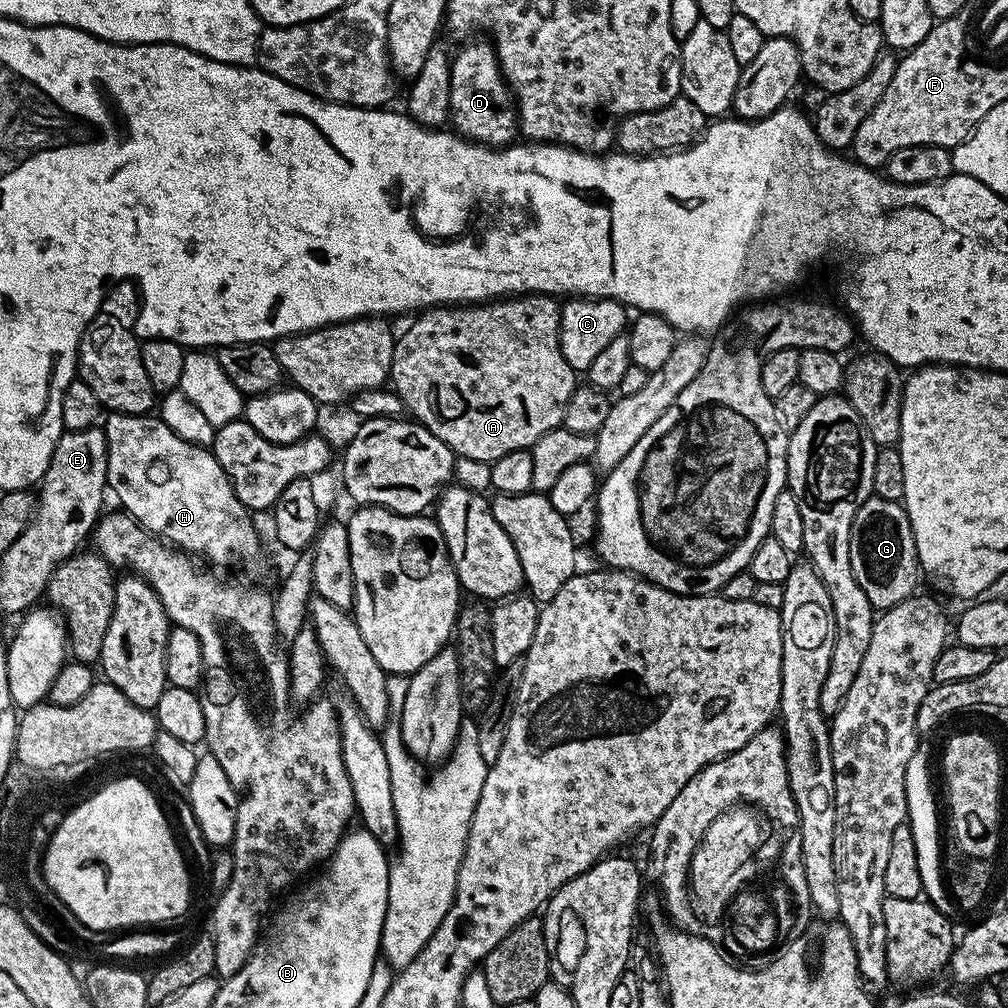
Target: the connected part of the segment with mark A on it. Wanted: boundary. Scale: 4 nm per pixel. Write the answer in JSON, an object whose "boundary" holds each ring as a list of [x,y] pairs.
{"boundary":[[[521,294],[467,306],[437,306],[421,311],[413,320],[416,321],[404,333],[399,333],[394,346],[390,384],[416,423],[430,430],[430,434],[442,438],[442,442],[446,442],[446,446],[450,446],[457,457],[491,462],[514,450],[531,449],[532,444],[542,438],[542,434],[563,425],[564,411],[578,387],[578,374],[570,362],[566,362],[560,349],[560,304],[557,297],[551,294]]]}

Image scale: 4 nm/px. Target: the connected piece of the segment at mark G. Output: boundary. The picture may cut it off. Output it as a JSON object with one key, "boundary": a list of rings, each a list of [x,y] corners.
{"boundary":[[[871,495],[856,511],[850,530],[850,566],[858,586],[862,586],[862,594],[870,598],[873,609],[898,606],[917,591],[916,583],[922,580],[918,546],[914,542],[908,512],[901,501]]]}

